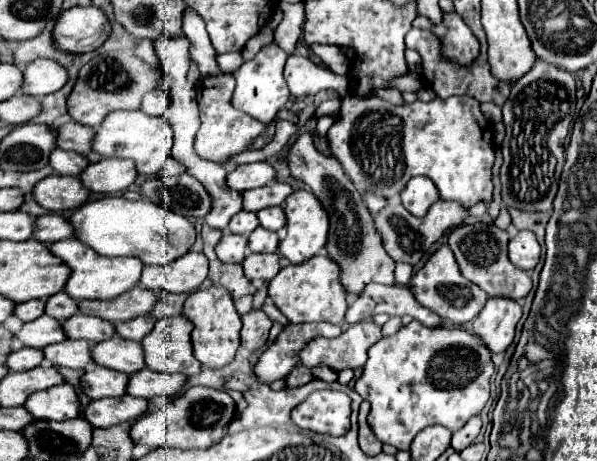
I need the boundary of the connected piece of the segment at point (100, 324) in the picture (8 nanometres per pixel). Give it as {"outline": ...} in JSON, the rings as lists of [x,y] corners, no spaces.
{"outline":[[[75,314],[63,322],[63,332],[69,340],[87,340],[91,344],[97,344],[111,338],[115,334],[115,328],[107,320]]]}

